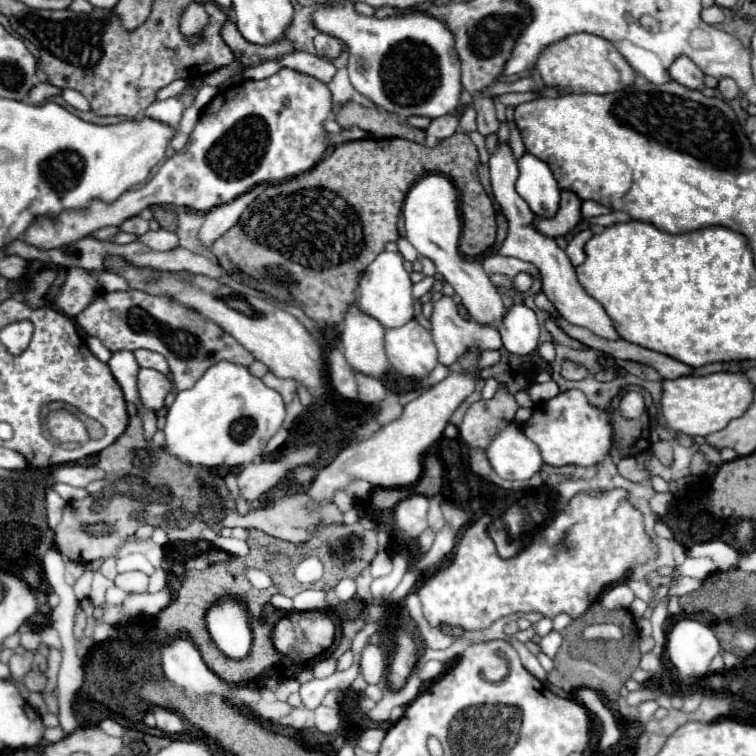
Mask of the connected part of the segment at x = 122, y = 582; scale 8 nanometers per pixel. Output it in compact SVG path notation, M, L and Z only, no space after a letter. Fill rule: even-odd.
M127 571L127 573L121 573L115 577L115 583L123 589L123 591L129 591L129 593L145 593L147 591L147 583L149 583L149 577L141 571Z

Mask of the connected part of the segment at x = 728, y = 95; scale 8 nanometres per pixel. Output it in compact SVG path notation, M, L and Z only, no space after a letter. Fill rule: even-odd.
M723 77L721 81L719 81L719 93L723 95L723 99L733 99L733 97L737 97L739 95L739 87L735 85L735 81L733 79L729 79L729 77Z

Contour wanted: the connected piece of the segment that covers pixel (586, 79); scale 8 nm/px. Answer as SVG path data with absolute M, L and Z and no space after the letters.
M573 33L547 45L535 67L547 87L563 87L573 93L615 93L635 81L635 71L613 43L591 33Z

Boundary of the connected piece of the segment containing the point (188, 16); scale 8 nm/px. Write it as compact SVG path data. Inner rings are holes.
M193 1L193 3L185 9L185 13L183 13L183 17L181 17L181 33L187 35L187 37L199 35L205 25L207 25L207 13L205 13L205 9L203 9L203 3Z

